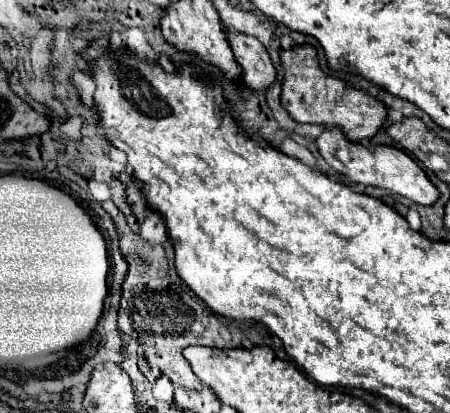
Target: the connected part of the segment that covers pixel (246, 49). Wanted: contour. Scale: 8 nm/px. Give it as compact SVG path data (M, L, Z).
M229 34L235 60L243 68L243 84L249 90L265 92L273 86L277 70L265 50L265 46L247 34Z

